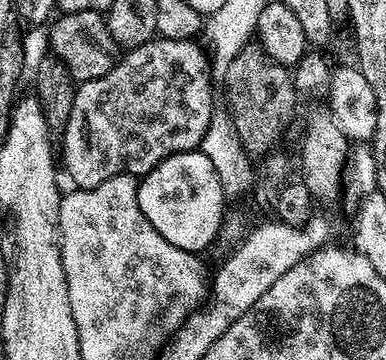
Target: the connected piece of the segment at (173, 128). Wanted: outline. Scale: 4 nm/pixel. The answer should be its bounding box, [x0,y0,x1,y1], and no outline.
[60,40,214,176]

